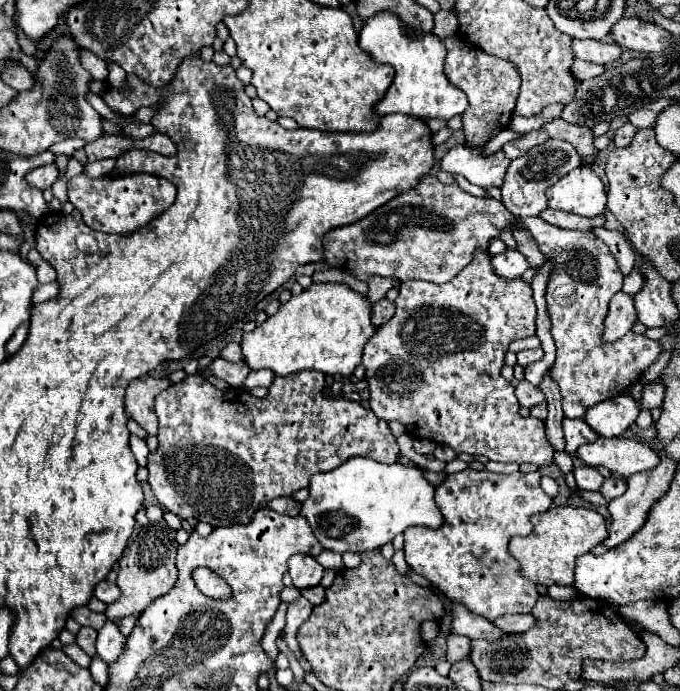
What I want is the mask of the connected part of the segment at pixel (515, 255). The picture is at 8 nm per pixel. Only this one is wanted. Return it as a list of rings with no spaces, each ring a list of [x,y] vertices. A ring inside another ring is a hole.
[[[507,248],[507,252],[499,256],[493,256],[491,264],[493,264],[495,274],[505,280],[521,278],[521,274],[529,268],[529,262],[525,260],[525,256],[521,256],[519,250],[511,250],[511,248]]]

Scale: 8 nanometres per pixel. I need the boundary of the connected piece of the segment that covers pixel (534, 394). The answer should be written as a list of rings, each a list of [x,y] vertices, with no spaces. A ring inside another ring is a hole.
[[[521,380],[515,386],[515,396],[519,400],[519,406],[523,408],[533,408],[535,404],[541,404],[541,390],[527,380]]]

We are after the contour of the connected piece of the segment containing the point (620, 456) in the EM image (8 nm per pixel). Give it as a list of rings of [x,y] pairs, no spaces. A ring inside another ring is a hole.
[[[597,438],[593,444],[583,444],[577,456],[587,466],[603,466],[619,476],[651,470],[657,466],[657,454],[647,444],[629,438]]]

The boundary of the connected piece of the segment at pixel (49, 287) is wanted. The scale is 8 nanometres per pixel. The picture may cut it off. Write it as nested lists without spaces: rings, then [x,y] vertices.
[[[57,280],[48,284],[39,284],[33,292],[33,304],[54,298],[59,293],[59,283]]]

